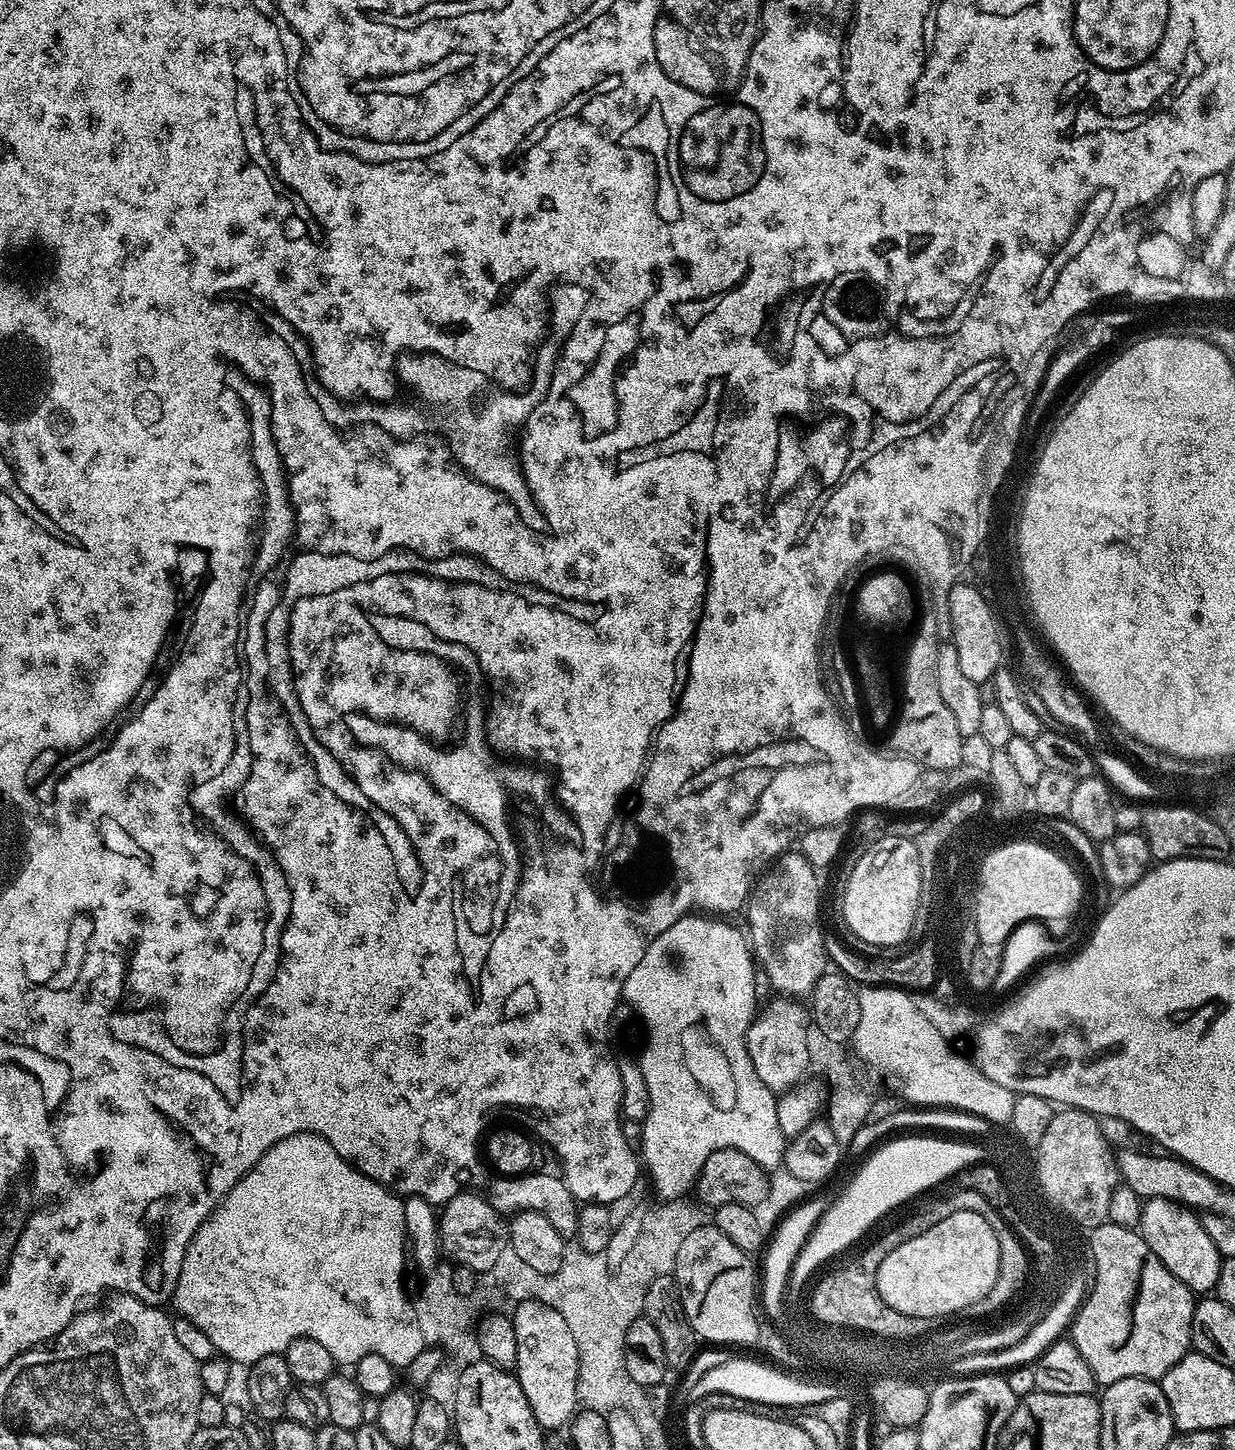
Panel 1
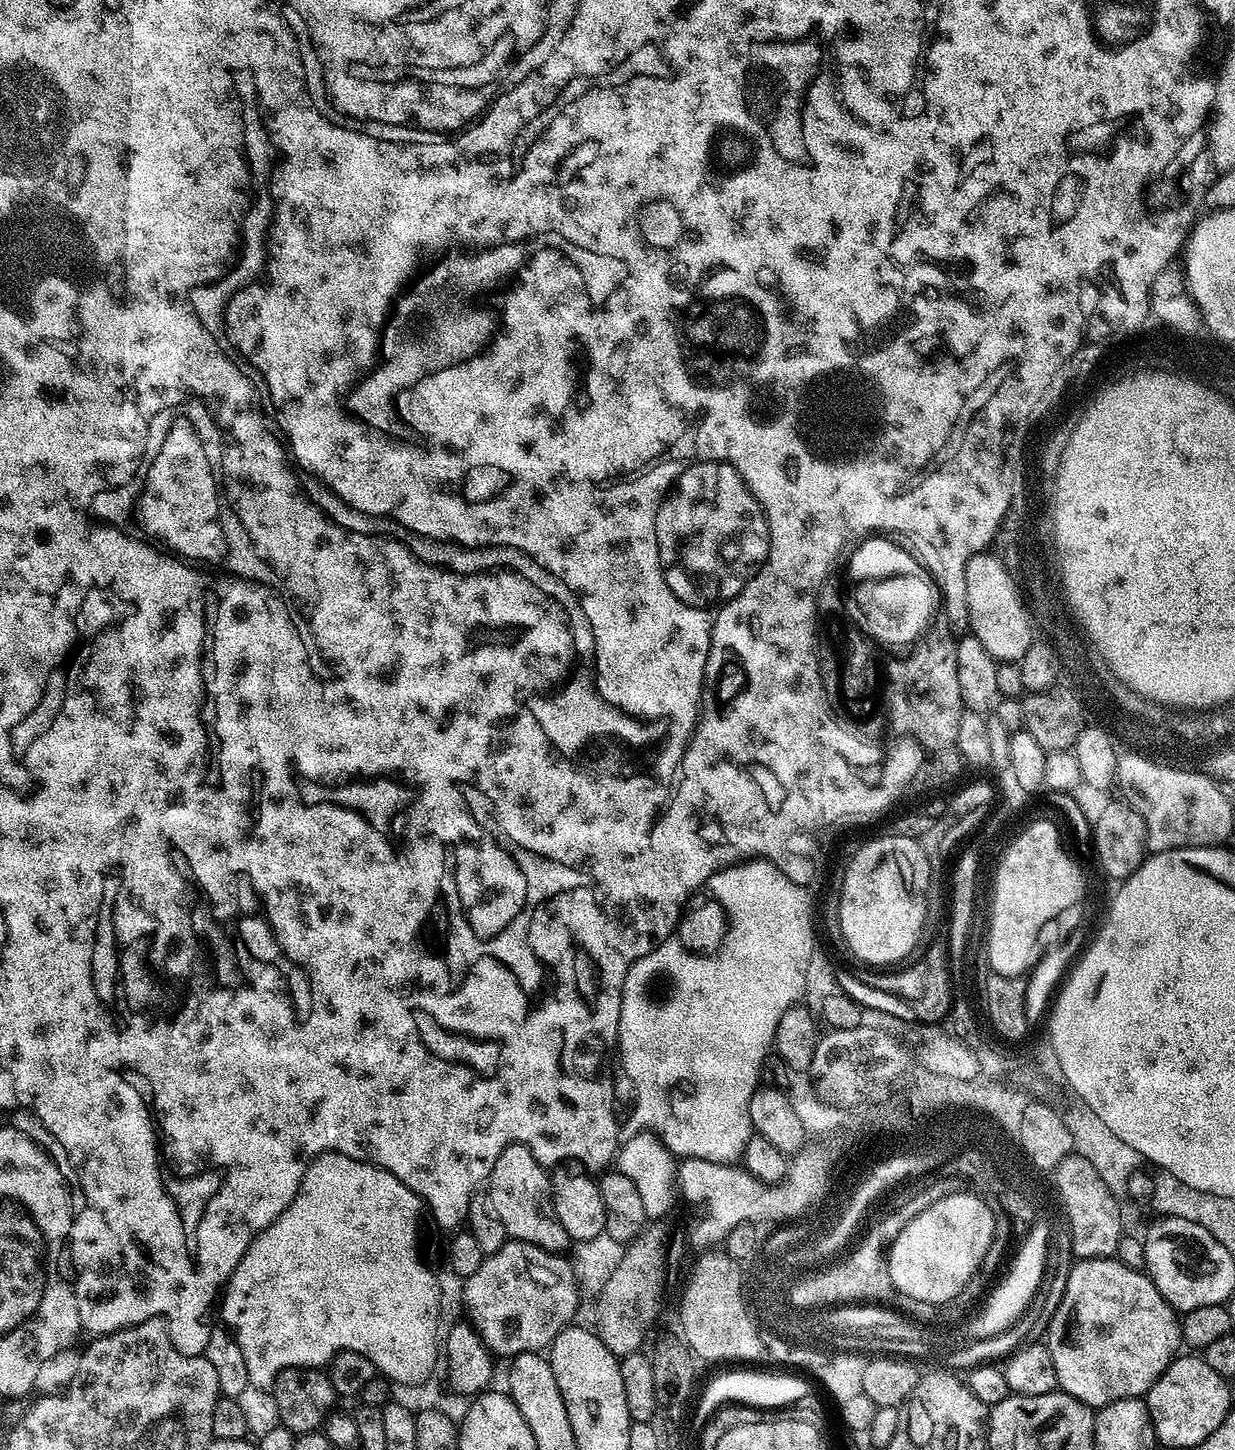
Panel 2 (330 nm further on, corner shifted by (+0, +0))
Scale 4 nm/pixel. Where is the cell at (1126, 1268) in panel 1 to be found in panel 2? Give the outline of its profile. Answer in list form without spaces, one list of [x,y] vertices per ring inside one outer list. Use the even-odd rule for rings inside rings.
[[[1107,1256],[1076,1260],[1068,1275],[1062,1302],[1046,1333],[1054,1368],[1058,1370],[1059,1391],[1069,1392],[1093,1410],[1122,1398],[1143,1397],[1181,1351],[1180,1322],[1176,1309],[1162,1298],[1147,1271],[1131,1268],[1121,1260]]]

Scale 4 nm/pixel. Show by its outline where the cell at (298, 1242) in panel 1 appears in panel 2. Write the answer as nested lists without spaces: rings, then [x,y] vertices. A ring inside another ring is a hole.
[[[324,1152],[308,1165],[306,1174],[302,1174],[298,1194],[294,1194],[294,1202],[290,1202],[290,1206],[278,1214],[276,1221],[266,1226],[266,1230],[256,1233],[242,1254],[234,1274],[230,1274],[228,1283],[224,1285],[222,1299],[218,1304],[218,1312],[220,1308],[224,1315],[223,1323],[238,1342],[238,1350],[242,1350],[251,1387],[271,1389],[283,1368],[320,1368],[327,1365],[337,1352],[357,1352],[370,1358],[377,1373],[392,1384],[420,1384],[431,1377],[436,1360],[438,1364],[436,1319],[440,1316],[440,1288],[436,1285],[435,1274],[420,1261],[420,1244],[416,1241],[416,1234],[420,1230],[420,1208],[422,1212],[420,1197],[415,1196],[401,1180],[364,1160],[355,1160],[341,1152]]]

